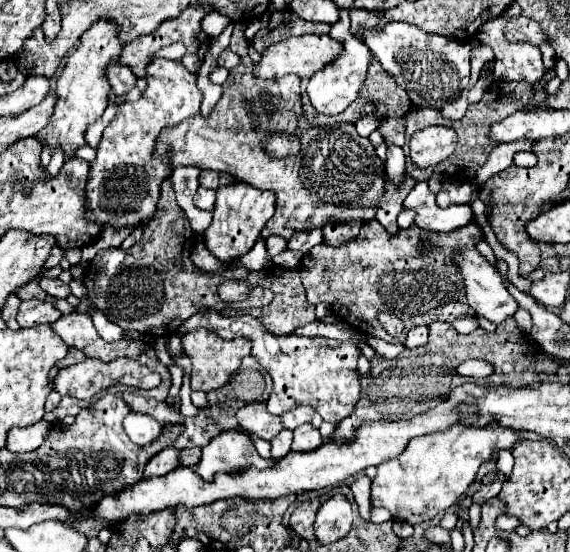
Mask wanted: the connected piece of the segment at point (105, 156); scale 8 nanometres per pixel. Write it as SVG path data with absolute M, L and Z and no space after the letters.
M157 59L151 65L147 65L145 79L147 79L147 89L141 93L139 101L121 103L115 119L103 131L101 143L97 147L97 157L89 169L89 181L87 181L87 189L85 189L85 193L87 193L87 201L85 201L87 221L95 221L99 225L111 225L115 229L139 227L145 221L149 221L157 211L161 183L163 183L163 179L171 177L171 171L173 171L167 155L155 155L159 131L161 131L161 127L175 127L181 121L185 121L187 117L193 117L199 113L203 93L197 89L197 75L189 73L181 63Z

